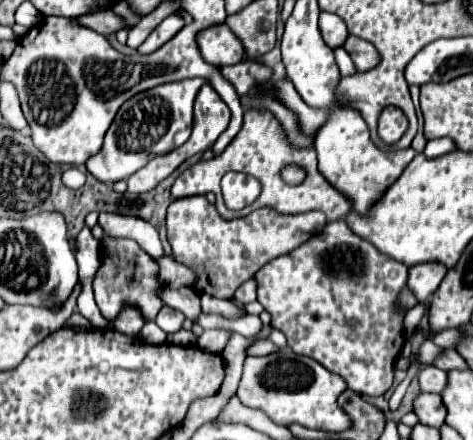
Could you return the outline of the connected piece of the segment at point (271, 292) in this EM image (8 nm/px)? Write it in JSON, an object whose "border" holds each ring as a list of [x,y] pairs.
{"border":[[[343,219],[327,223],[297,249],[269,261],[255,277],[257,301],[271,313],[271,325],[281,329],[297,355],[307,355],[345,379],[347,387],[361,395],[383,395],[393,385],[397,357],[405,345],[403,319],[407,309],[399,307],[399,291],[407,283],[403,263],[383,255],[369,241],[355,235]]]}

